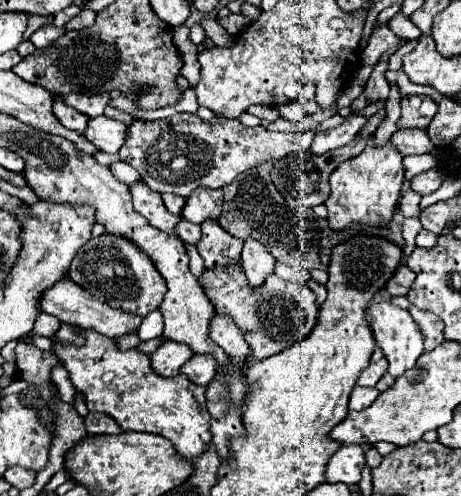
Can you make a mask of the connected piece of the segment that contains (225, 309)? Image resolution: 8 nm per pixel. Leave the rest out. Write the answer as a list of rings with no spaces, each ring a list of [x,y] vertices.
[[[241,259],[233,261],[229,267],[205,269],[199,277],[199,285],[213,303],[215,311],[231,317],[243,331],[245,341],[253,351],[253,359],[267,359],[291,347],[307,337],[317,321],[315,293],[307,285],[283,281],[273,273],[269,275],[269,281],[261,285],[261,289],[249,289],[249,285],[245,285],[245,273],[241,273]]]

